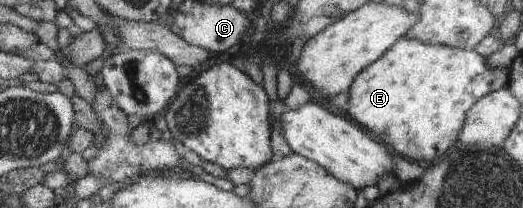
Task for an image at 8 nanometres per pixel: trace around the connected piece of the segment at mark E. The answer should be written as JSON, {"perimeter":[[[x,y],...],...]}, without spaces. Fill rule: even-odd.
{"perimeter":[[[407,35],[357,76],[346,108],[356,123],[377,133],[402,157],[428,166],[458,139],[472,105],[486,93],[505,87],[507,78],[505,67],[491,69],[480,53],[429,45]]]}

